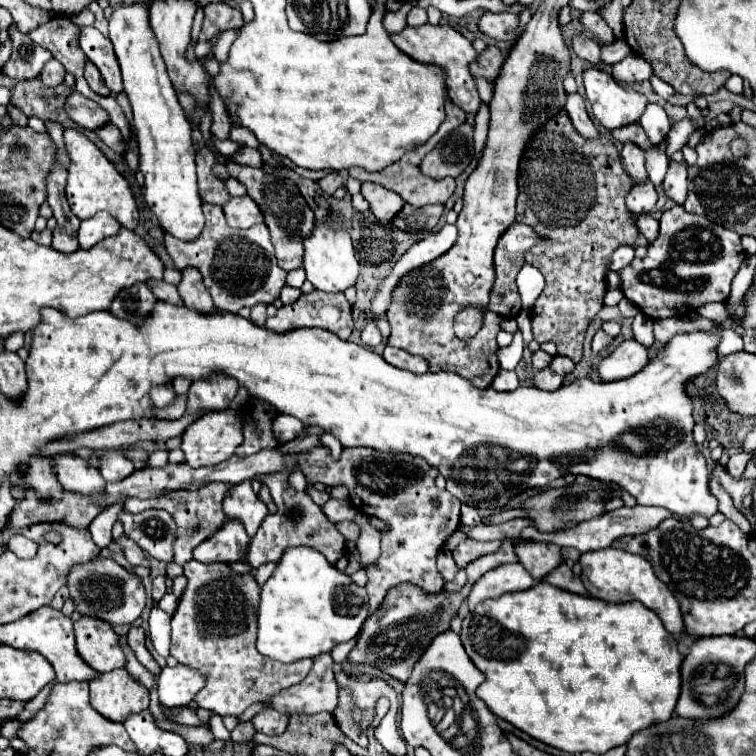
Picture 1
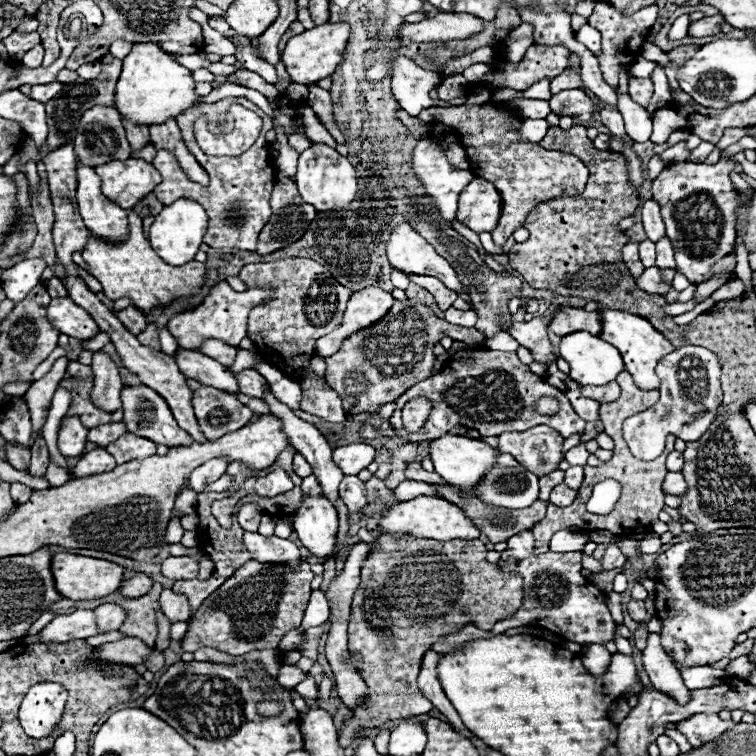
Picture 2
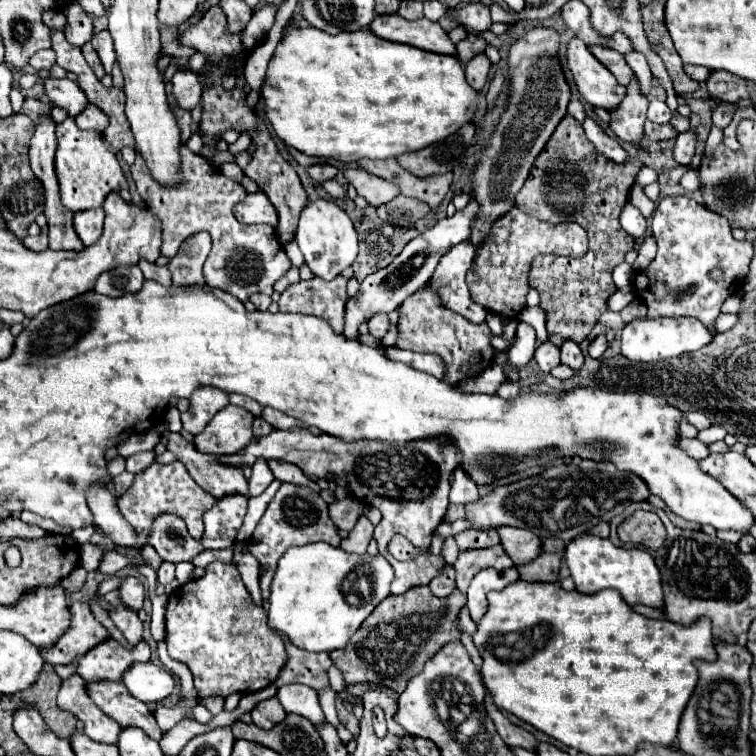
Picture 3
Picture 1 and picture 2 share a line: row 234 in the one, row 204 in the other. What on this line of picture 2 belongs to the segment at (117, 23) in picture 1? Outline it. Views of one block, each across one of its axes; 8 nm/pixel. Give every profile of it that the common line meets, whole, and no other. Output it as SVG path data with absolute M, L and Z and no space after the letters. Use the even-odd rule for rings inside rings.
M182 198L170 206L164 206L164 210L154 218L148 240L164 262L168 262L170 266L182 266L182 264L194 260L194 256L202 244L202 236L206 234L206 226L208 226L208 216L206 216L204 208L198 202Z

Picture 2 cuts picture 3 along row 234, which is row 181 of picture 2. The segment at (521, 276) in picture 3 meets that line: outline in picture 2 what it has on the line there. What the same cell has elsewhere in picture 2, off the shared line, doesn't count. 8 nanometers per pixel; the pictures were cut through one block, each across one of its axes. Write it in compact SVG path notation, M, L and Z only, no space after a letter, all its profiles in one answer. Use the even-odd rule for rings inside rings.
M474 104L474 106L456 106L456 108L428 108L432 118L442 120L448 126L454 126L460 134L460 142L466 148L470 158L470 170L474 176L488 180L496 186L502 198L502 216L498 226L492 230L492 238L498 246L518 230L528 216L528 212L538 204L562 196L576 196L584 192L588 182L588 168L572 154L550 152L538 144L526 142L520 138L522 118L500 104Z

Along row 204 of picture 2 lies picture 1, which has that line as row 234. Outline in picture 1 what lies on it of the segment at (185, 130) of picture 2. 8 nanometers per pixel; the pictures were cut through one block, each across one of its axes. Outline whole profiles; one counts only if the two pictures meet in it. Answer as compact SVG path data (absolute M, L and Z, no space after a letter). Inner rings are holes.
M204 204L204 216L206 226L196 242L180 242L168 234L164 236L166 250L176 268L198 268L218 310L236 314L242 306L252 308L256 304L272 304L280 296L280 290L286 282L286 272L276 264L266 224L258 224L248 230L234 230L226 224L222 208L210 204Z

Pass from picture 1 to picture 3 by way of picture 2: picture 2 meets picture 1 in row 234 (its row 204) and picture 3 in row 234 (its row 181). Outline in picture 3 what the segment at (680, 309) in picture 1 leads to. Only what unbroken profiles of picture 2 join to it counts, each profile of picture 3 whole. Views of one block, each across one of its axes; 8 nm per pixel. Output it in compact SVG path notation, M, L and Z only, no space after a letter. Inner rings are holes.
M668 196L658 204L652 220L652 234L658 242L658 254L648 268L636 272L634 280L636 294L648 306L648 318L694 316L714 336L714 322L720 316L720 306L736 292L736 282L744 282L748 274L752 260L750 240L732 238L730 222L724 216L688 196ZM714 266L724 270L724 278L718 282L708 278Z

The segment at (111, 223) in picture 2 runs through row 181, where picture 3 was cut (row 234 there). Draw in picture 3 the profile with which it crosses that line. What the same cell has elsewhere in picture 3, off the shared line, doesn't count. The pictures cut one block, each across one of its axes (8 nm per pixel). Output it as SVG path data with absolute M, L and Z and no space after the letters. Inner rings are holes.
M82 210L74 214L74 230L84 242L84 246L94 244L102 234L102 222L104 222L104 210Z

